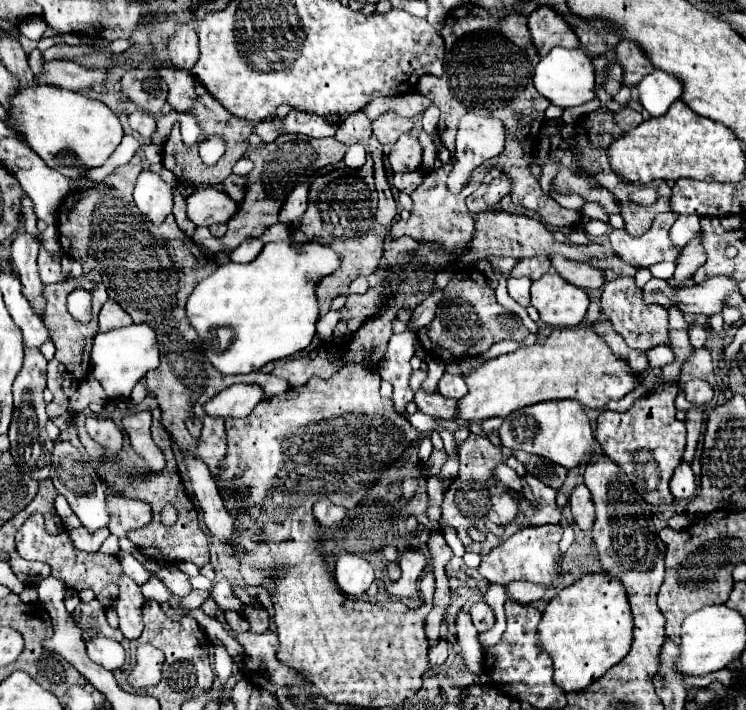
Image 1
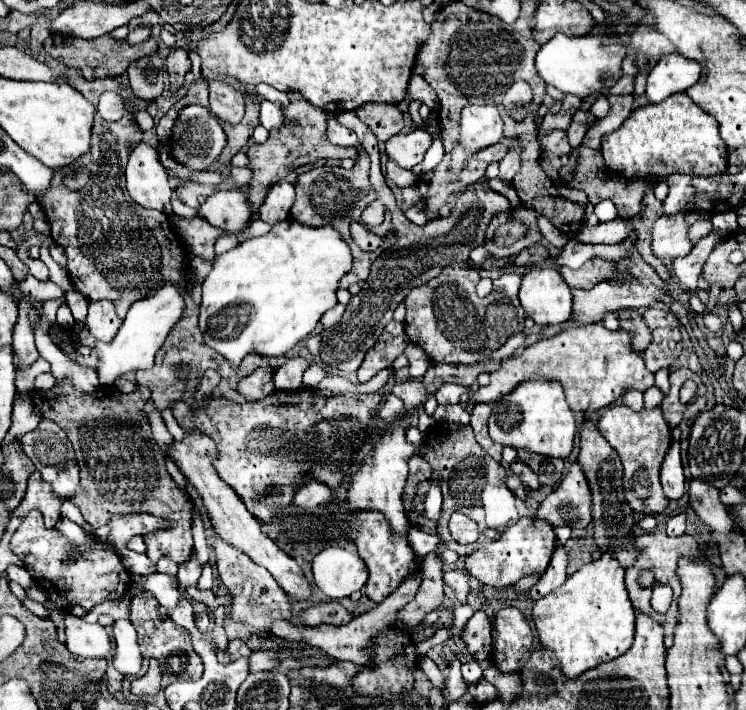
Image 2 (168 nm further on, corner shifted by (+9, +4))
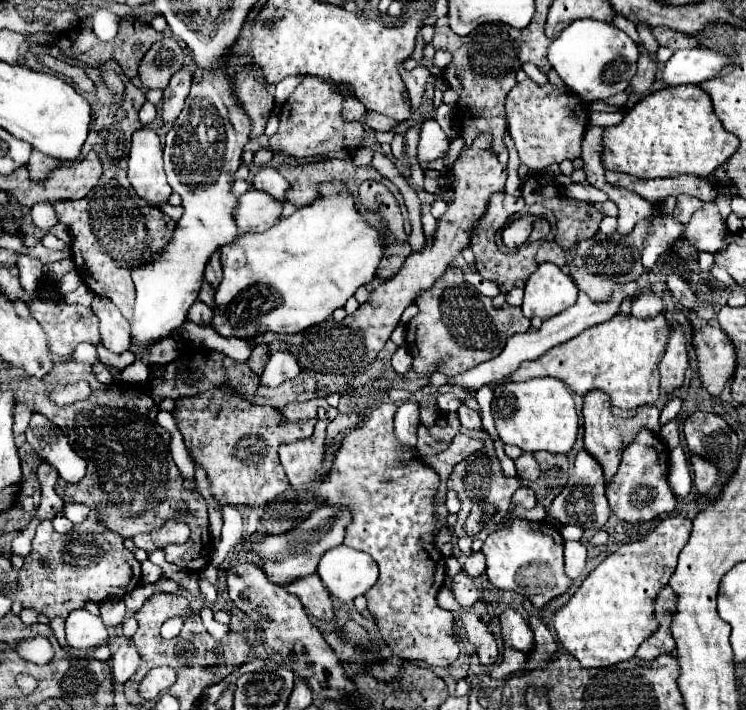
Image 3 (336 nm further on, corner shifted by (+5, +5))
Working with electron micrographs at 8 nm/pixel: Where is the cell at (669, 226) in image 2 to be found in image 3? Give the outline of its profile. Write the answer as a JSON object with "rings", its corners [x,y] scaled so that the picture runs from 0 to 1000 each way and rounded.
{"rings":[[[958,285],[945,287],[945,293],[934,296],[921,315],[921,332],[916,335],[934,352],[948,352],[958,358],[972,338],[972,330],[977,327],[972,310],[964,301],[964,293]]]}

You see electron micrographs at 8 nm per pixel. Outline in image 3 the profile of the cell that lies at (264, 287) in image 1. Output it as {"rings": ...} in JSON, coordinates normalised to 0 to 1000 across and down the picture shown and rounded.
{"rings":[[[433,256],[422,285],[401,293],[393,304],[374,310],[358,327],[323,327],[310,344],[296,349],[302,392],[288,411],[291,437],[286,445],[286,462],[296,473],[320,476],[336,476],[361,465],[371,470],[398,470],[412,459],[433,454],[449,434],[460,434],[465,420],[473,417],[481,403],[489,403],[503,392],[511,363],[513,341],[508,321],[484,307],[465,262],[460,256]]]}

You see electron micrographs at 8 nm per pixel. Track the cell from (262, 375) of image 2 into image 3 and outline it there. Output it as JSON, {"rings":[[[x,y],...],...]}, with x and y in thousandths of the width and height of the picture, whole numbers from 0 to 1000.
{"rings":[[[371,493],[361,501],[355,513],[355,521],[350,527],[350,541],[369,546],[401,527],[403,527],[403,518],[398,513],[398,504],[385,493]]]}

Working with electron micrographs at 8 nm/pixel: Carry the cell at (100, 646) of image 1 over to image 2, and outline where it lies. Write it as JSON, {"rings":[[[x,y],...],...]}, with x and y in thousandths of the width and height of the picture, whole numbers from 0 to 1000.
{"rings":[[[90,866],[90,914],[101,925],[146,925],[151,920],[151,906],[141,883],[133,877],[117,877],[106,869]]]}

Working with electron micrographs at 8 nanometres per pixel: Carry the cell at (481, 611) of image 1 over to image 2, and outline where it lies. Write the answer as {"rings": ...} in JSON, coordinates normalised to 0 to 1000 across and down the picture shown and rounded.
{"rings":[[[647,858],[637,861],[626,875],[621,903],[647,942],[658,939],[658,872]]]}

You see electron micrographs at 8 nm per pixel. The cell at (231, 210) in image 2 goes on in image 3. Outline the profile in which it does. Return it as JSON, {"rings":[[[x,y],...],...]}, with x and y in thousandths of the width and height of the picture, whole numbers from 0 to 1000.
{"rings":[[[334,268],[320,276],[318,290],[318,318],[326,327],[355,327],[371,315],[379,299],[379,285],[345,268]]]}

